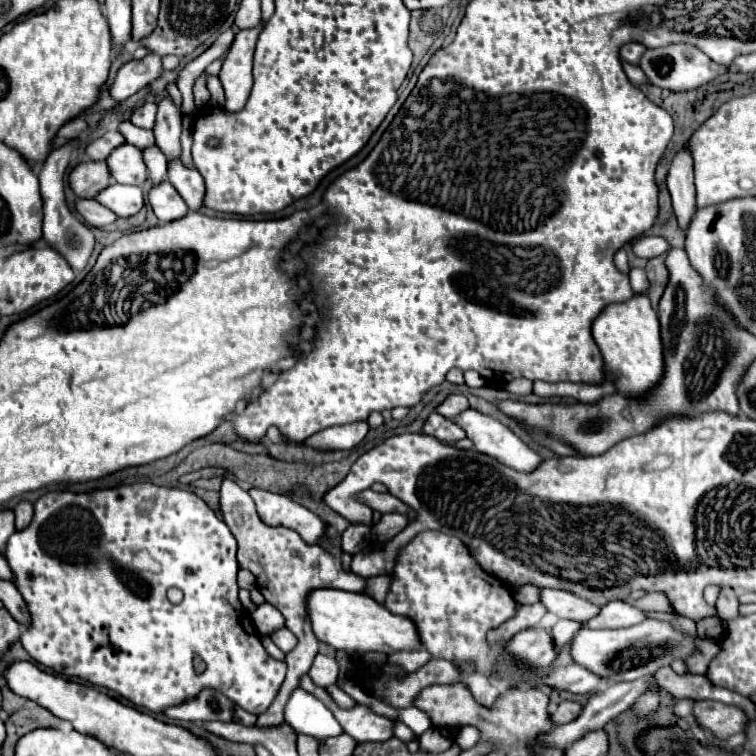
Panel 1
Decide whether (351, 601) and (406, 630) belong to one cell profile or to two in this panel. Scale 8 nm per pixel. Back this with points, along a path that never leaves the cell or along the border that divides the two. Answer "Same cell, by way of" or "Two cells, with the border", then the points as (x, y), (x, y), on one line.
Same cell, by way of (397, 626)

